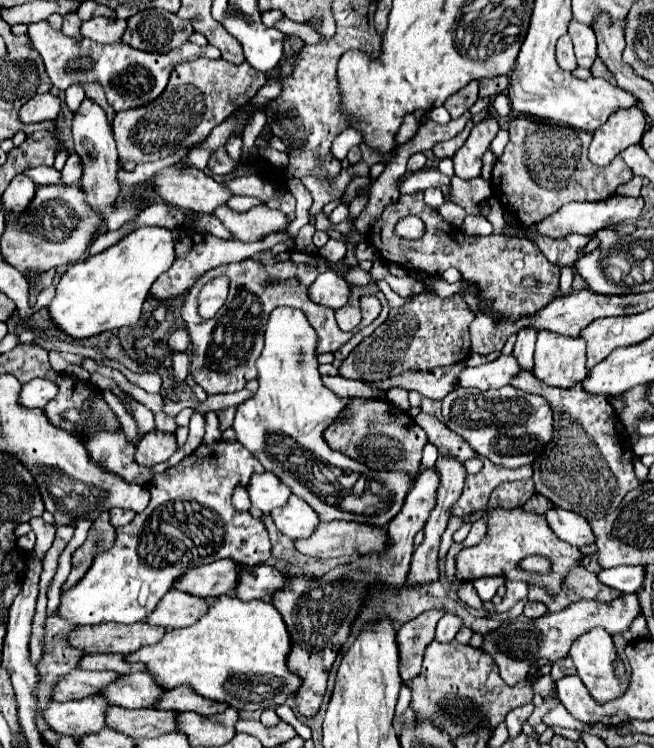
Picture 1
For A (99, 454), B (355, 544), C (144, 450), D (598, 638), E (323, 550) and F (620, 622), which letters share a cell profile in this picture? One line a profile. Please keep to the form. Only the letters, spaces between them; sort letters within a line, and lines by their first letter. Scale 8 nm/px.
A
B E
C
D
F

